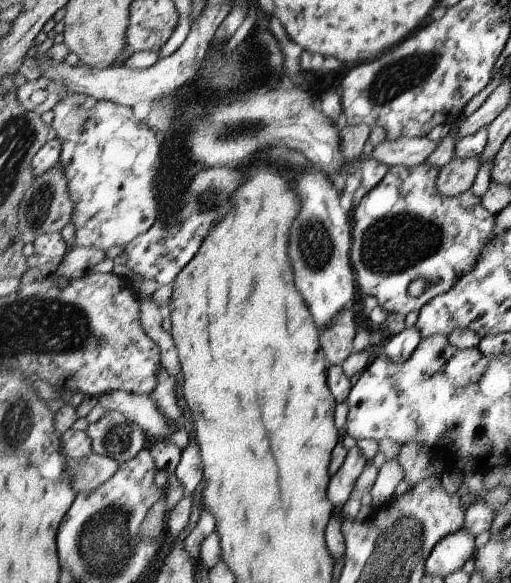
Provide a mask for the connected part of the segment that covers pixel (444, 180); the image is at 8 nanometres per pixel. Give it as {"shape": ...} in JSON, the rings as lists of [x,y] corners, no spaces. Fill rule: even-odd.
{"shape":[[[479,156],[454,157],[440,168],[438,189],[441,196],[456,197],[471,189],[478,177],[482,161]]]}

